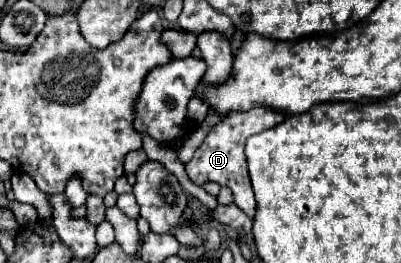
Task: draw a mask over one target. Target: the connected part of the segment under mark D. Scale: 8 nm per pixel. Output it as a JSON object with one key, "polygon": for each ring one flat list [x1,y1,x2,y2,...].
{"polygon":[[254,107,248,113,230,113,228,117,222,119,222,123,206,135,204,143,196,149,194,157,188,161,188,177,202,185,204,181,216,181,218,185,226,185,232,189,234,193,234,203,236,207,240,207,250,219,254,219,256,215,256,201,254,201,254,193,250,187,250,177,248,177,248,165,246,165,246,155,244,155,244,143,250,135,260,133,264,129,272,129,274,125,284,121,284,113,276,113,272,109,266,107]]}

